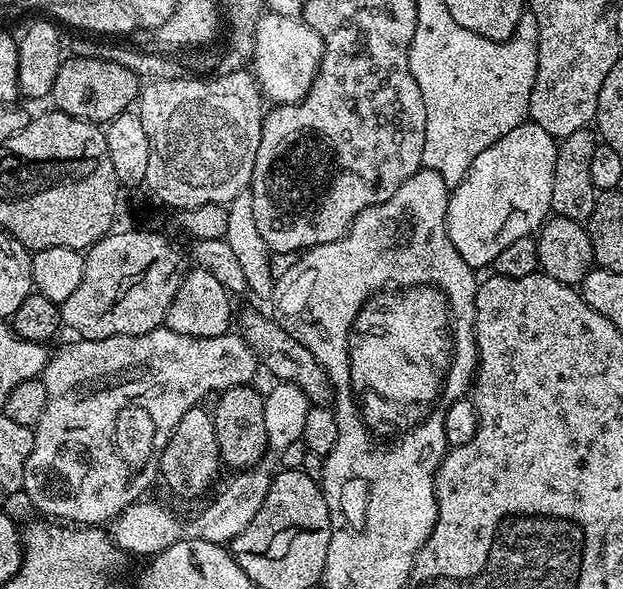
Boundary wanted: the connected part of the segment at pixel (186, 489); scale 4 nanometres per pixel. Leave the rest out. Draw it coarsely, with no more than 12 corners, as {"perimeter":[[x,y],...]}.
{"perimeter":[[214,417],[180,418],[158,463],[161,483],[186,500],[220,469]]}

